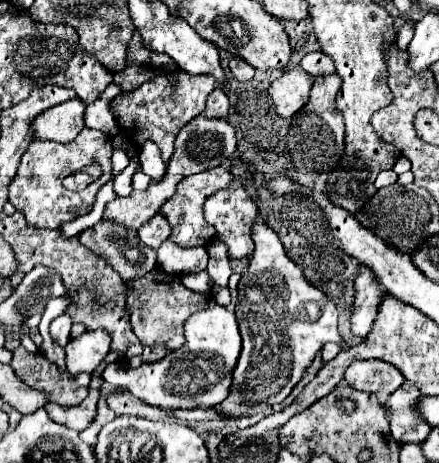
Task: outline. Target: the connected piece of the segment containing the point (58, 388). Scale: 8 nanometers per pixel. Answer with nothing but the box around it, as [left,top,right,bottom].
[12,347,88,407]

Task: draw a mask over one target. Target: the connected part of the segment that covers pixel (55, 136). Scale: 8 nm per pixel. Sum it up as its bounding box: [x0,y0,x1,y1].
[32,97,86,143]

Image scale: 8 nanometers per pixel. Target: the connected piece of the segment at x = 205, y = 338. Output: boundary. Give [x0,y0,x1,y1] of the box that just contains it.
[102,303,242,409]

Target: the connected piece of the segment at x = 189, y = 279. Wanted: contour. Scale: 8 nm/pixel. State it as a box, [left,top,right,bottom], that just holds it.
[182,271,214,293]

